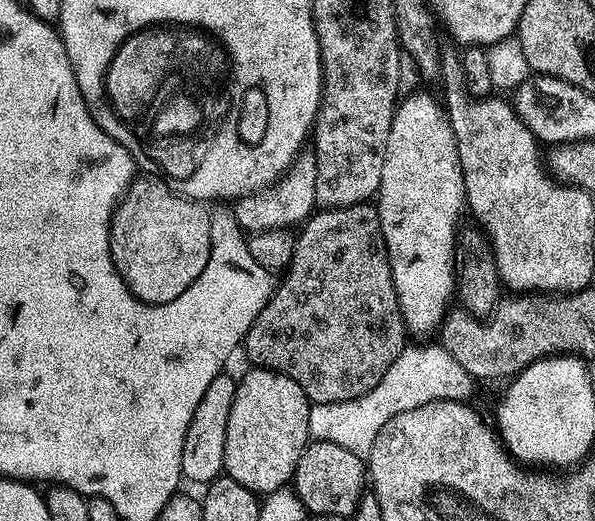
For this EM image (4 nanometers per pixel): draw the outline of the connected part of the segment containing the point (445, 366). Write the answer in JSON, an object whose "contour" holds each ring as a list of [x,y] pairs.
{"contour":[[[411,343],[392,366],[388,366],[384,378],[368,390],[360,398],[352,398],[348,402],[328,402],[327,404],[311,404],[308,414],[308,430],[311,441],[323,440],[336,442],[336,446],[344,446],[344,450],[352,450],[352,454],[363,458],[369,457],[372,442],[376,442],[376,434],[396,414],[404,414],[404,410],[416,410],[416,406],[428,406],[433,400],[469,401],[474,392],[476,381],[470,376],[452,354],[443,348],[441,343]]]}

